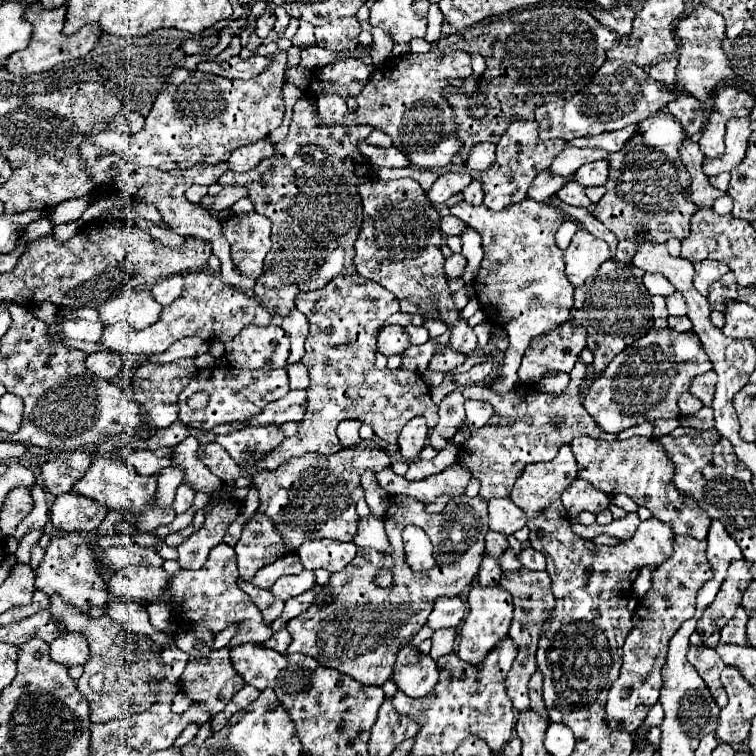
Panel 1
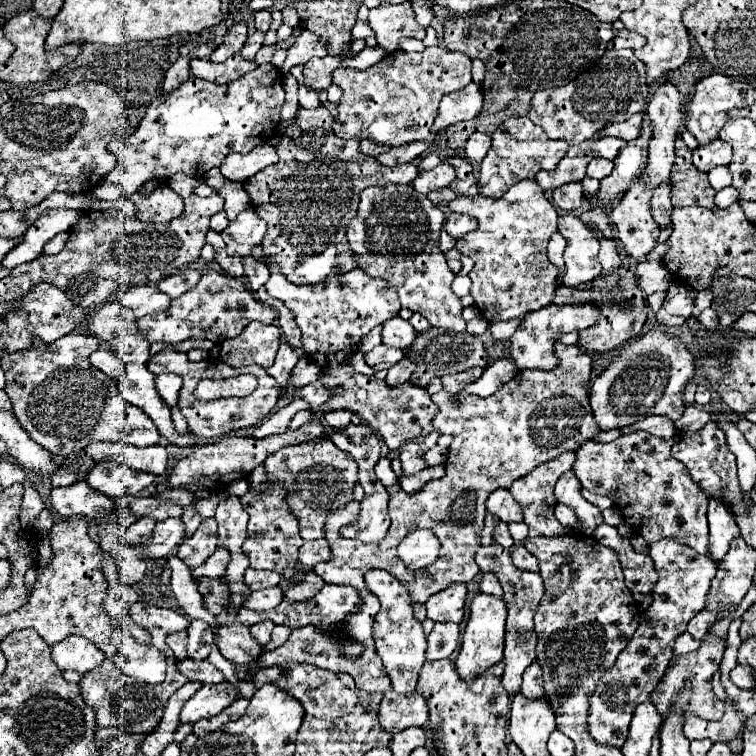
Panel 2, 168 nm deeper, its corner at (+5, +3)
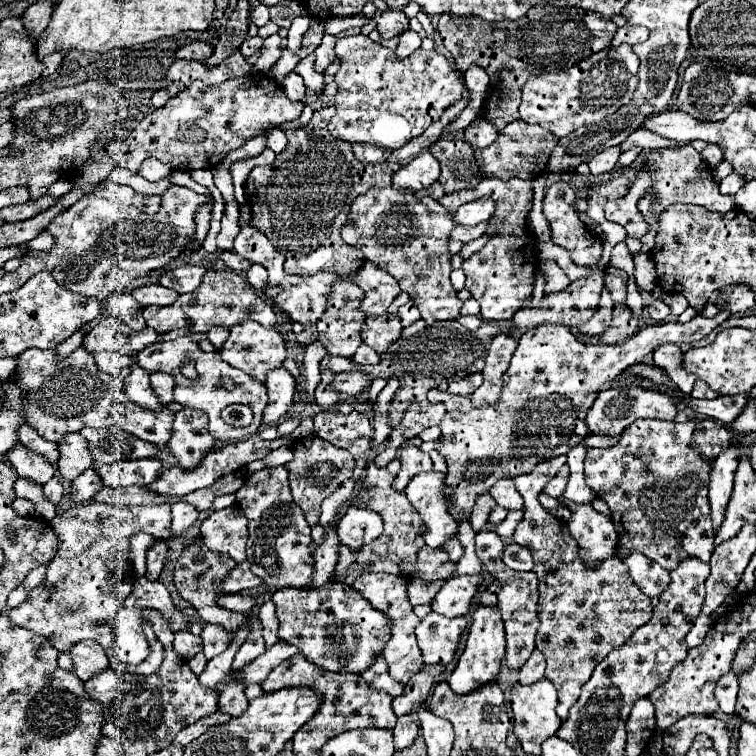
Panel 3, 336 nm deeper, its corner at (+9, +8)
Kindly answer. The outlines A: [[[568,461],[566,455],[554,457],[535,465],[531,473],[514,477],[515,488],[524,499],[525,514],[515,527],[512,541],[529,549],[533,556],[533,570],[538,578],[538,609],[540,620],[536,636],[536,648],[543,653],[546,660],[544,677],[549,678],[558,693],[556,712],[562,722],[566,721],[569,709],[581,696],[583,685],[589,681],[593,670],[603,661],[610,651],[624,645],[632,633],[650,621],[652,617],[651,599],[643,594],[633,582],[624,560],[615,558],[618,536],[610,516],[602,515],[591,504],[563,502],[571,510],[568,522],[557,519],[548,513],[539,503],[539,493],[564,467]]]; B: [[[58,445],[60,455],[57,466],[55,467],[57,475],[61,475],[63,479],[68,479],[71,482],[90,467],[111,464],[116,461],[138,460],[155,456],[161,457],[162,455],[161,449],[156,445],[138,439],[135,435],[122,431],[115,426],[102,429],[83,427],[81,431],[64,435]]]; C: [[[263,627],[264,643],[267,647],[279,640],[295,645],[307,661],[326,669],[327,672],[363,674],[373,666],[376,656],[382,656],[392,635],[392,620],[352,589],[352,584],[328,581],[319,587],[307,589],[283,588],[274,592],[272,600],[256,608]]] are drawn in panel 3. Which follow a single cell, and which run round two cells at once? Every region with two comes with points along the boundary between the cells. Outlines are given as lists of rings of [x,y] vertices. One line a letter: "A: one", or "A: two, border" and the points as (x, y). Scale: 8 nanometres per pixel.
A: two, border (568, 522), (568, 530), (578, 546), (579, 559), (586, 566), (595, 568), (613, 556)
B: two, border (78, 431), (87, 443), (95, 466)
C: two, border (272, 600), (277, 618), (276, 635), (280, 639)

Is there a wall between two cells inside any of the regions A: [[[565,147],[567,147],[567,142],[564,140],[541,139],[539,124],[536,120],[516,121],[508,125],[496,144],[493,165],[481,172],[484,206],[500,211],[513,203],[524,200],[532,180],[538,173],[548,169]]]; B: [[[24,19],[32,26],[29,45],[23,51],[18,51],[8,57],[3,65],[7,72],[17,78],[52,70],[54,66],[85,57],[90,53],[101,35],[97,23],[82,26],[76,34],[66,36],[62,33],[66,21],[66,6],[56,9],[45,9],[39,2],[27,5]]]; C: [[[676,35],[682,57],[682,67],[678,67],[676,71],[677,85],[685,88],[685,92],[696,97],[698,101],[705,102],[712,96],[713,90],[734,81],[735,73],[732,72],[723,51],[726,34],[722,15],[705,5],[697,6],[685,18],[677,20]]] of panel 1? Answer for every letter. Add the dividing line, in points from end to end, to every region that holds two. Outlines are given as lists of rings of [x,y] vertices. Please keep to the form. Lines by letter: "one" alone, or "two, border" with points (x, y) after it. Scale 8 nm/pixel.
A: one
B: one
C: one

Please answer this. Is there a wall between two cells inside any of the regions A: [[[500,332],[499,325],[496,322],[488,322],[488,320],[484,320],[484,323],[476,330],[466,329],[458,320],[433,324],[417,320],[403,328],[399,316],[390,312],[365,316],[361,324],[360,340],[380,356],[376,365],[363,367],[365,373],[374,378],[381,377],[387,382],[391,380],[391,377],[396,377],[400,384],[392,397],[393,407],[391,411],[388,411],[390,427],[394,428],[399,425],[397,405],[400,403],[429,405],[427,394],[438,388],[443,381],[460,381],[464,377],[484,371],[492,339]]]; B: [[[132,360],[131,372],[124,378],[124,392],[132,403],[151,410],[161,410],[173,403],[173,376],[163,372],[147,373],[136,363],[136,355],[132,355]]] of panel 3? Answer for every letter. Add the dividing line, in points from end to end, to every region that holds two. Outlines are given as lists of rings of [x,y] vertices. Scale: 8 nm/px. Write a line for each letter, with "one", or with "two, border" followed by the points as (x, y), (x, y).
A: two, border (404, 328), (399, 333), (399, 336), (379, 355)
B: two, border (150, 374), (150, 388), (158, 402), (164, 407)

